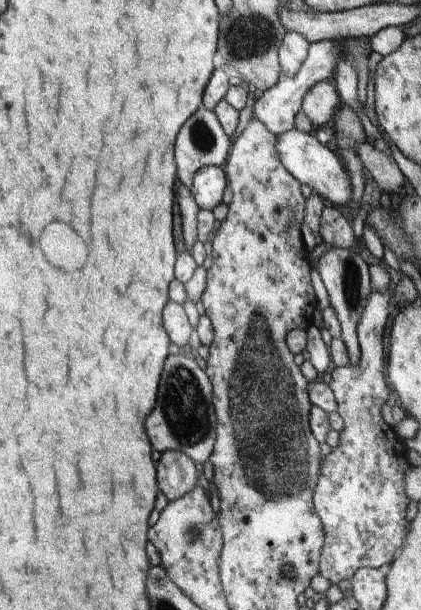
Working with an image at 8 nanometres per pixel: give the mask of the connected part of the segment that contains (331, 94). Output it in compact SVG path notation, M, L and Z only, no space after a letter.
M322 81L314 84L304 95L301 100L301 111L310 118L313 125L319 128L336 116L336 112L342 108L342 105L342 100L332 81Z

